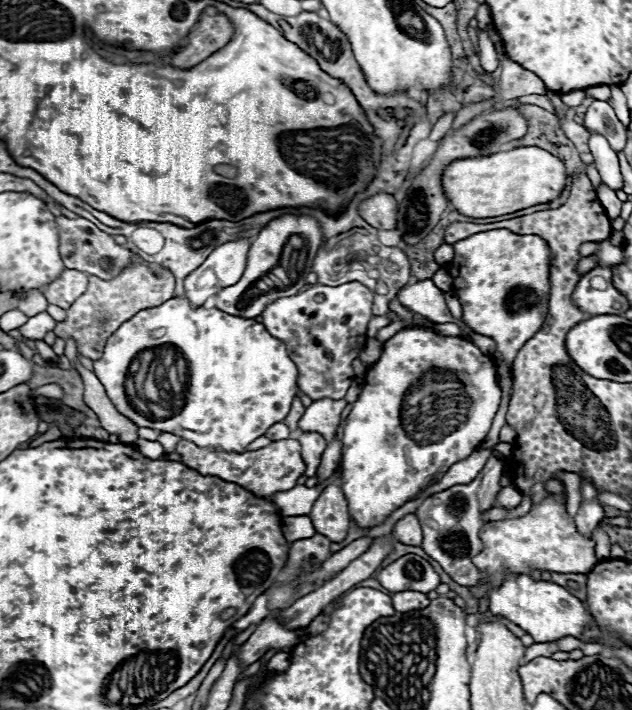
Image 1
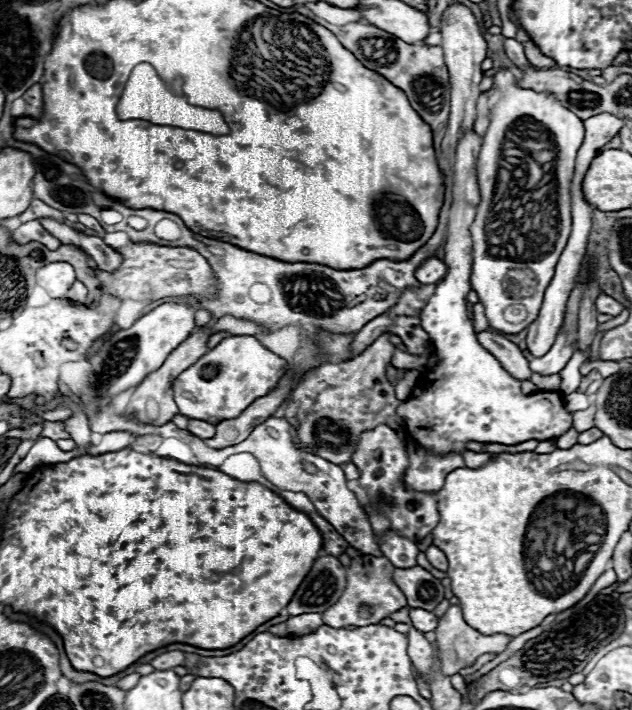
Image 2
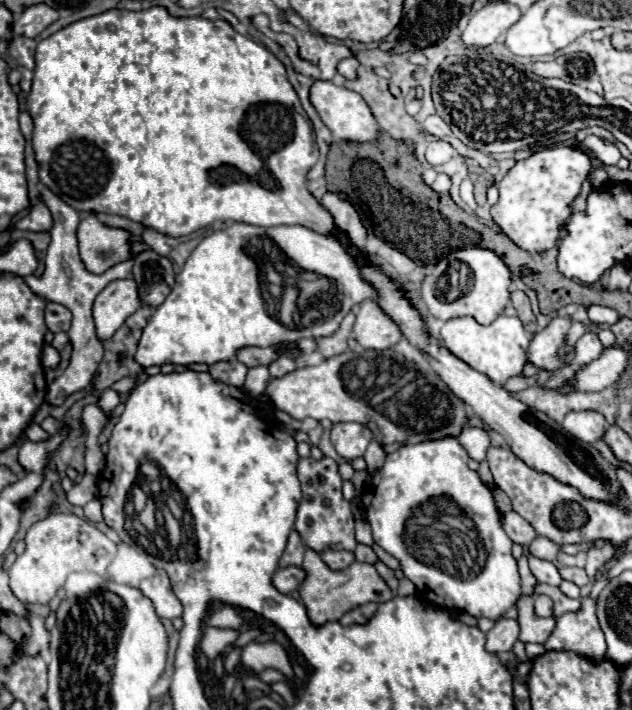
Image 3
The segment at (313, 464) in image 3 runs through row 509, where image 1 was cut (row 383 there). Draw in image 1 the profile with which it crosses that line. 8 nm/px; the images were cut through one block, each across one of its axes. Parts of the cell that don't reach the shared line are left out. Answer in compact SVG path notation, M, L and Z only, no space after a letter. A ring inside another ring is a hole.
M360 282L340 286L314 284L306 292L278 298L262 310L262 324L286 344L288 356L298 366L298 386L312 400L340 400L350 388L354 378L352 360L364 348L372 300L372 290Z

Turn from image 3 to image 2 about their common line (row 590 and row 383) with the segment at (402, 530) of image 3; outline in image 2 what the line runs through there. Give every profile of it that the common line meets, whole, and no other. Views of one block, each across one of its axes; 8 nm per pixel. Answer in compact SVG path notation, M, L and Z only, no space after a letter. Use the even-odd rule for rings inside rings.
M468 130L456 146L452 208L444 246L448 274L436 284L434 296L422 308L422 328L430 334L438 364L420 376L410 398L398 408L408 434L426 450L438 454L466 452L464 444L470 440L506 446L528 440L556 440L572 428L572 412L564 408L564 396L560 392L522 394L520 380L512 378L500 362L478 344L472 320L468 318L466 296L470 292L472 274L472 240L468 228L476 216L476 206L480 204L476 180L480 144L482 138L474 130Z

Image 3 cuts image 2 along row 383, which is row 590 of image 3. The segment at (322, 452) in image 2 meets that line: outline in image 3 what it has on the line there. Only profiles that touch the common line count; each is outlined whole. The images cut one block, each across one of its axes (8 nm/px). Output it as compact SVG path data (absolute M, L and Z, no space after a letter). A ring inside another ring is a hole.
M306 550L302 568L308 572L308 578L300 586L300 596L302 596L302 602L304 602L306 610L308 610L310 620L314 624L326 624L326 622L332 622L332 620L340 620L340 616L344 612L352 610L354 606L360 606L360 604L366 604L366 602L386 602L386 600L390 600L394 596L388 590L388 586L384 584L384 580L378 576L378 572L376 572L376 568L372 564L354 562L346 570L332 572L322 562L322 558L316 556L316 552Z

